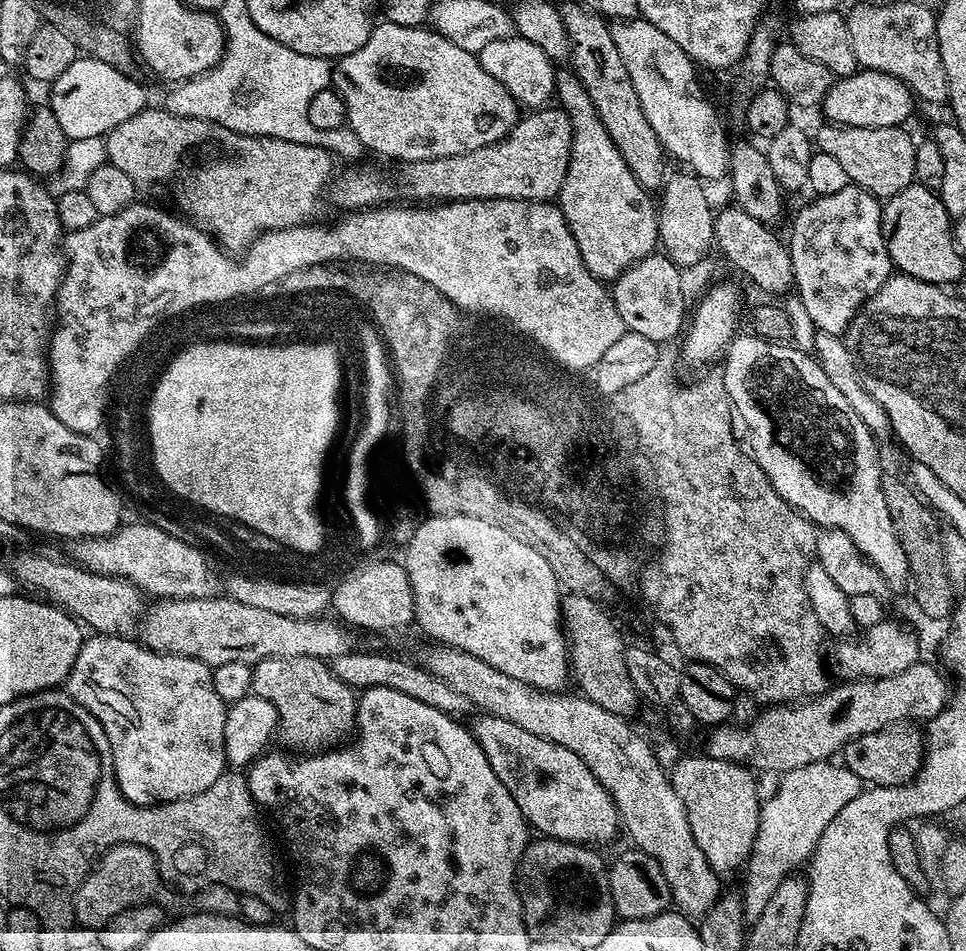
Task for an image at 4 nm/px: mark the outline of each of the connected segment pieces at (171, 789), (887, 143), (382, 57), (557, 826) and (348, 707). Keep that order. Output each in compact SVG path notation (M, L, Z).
M89 635L74 658L66 690L102 722L124 797L131 804L165 804L214 786L225 772L228 759L222 754L229 705L218 698L209 665L155 652L134 641L126 636Z
M821 123L821 128L814 132L814 144L819 151L830 154L841 165L851 183L859 188L865 188L871 196L887 198L906 190L916 179L914 174L914 154L917 141L903 127L882 126L881 128L867 128L866 126L850 126L849 124Z
M387 22L377 23L372 29L370 38L366 38L366 42L362 46L358 46L358 50L354 50L354 54L339 57L335 61L331 87L335 88L346 106L348 111L347 127L351 128L352 133L364 143L364 147L369 153L377 152L380 156L389 156L387 159L392 162L450 158L454 154L466 154L470 150L478 150L478 146L490 146L494 142L503 140L522 115L521 105L516 103L510 90L506 90L506 86L502 86L502 82L498 82L498 78L490 78L490 74L486 74L486 70L482 70L477 53L462 50L462 46L454 46L454 42L450 42L442 34L438 34L428 26L411 28Z
M476 714L471 717L470 731L472 737L482 746L482 754L486 754L486 762L498 774L502 786L510 790L510 798L518 802L518 810L522 810L525 820L533 829L536 828L541 837L550 840L565 840L571 844L585 846L601 846L608 844L621 831L620 811L612 801L612 795L594 778L594 774L574 754L574 750L566 750L566 746L558 746L546 738L538 738L538 734L530 734L530 730L522 730L522 726L514 726L514 722L506 722L506 718L498 718L487 714Z
M313 656L262 660L252 669L252 690L276 707L278 740L293 753L315 754L331 750L353 735L357 693L339 680L323 660Z

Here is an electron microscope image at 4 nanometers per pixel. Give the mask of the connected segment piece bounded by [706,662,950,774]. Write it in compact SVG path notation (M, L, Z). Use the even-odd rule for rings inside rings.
M921 662L893 676L840 682L837 688L836 685L829 687L822 696L791 706L769 707L757 715L753 724L713 727L709 731L712 733L708 736L707 755L775 774L828 760L862 734L877 732L901 722L934 719L948 705L950 695L949 677L937 668Z

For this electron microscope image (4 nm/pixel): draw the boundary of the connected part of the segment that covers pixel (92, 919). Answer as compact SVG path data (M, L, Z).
M119 844L109 848L99 860L96 861L91 872L85 876L80 883L76 895L72 897L72 910L77 925L84 928L99 930L106 922L110 922L114 916L122 914L126 909L133 908L136 904L143 904L151 901L156 892L156 883L162 877L162 869L156 862L156 856L149 848L143 848L137 844Z

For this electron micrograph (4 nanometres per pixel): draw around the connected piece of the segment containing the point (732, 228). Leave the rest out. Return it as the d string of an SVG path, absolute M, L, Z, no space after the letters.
M731 206L732 208L724 208L715 213L716 218L716 242L715 247L728 258L729 262L733 264L740 272L745 272L758 287L764 292L769 292L769 297L780 298L785 294L793 291L794 285L792 279L794 278L794 270L792 269L792 259L788 253L785 241L779 240L775 236L773 229L767 224L758 222L758 218L750 218L750 214L746 214L746 210L742 210L739 206Z

